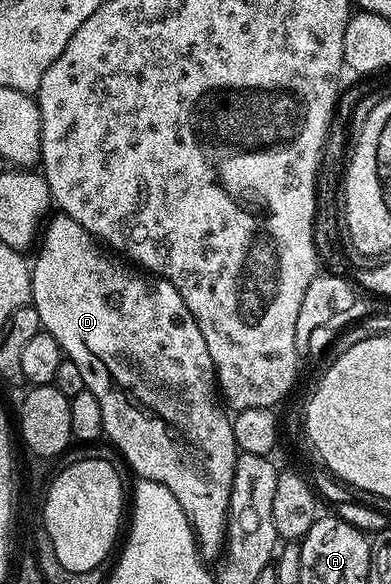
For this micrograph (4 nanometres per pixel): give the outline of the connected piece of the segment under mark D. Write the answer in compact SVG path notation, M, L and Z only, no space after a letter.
M54 214L45 221L40 232L40 239L36 244L37 248L38 253L35 254L34 260L32 256L30 270L32 307L36 310L36 314L40 314L40 322L44 331L52 334L52 338L56 338L56 342L60 342L65 359L76 362L80 375L84 377L86 391L96 394L96 402L100 402L102 407L102 430L105 439L107 441L110 439L122 451L122 456L130 463L131 470L136 474L135 477L160 482L164 486L168 486L168 490L172 490L172 494L176 494L176 502L180 502L180 510L184 510L184 514L192 526L194 537L198 543L198 551L201 552L203 561L211 562L210 560L216 559L217 556L219 559L220 553L226 547L226 515L232 494L232 478L240 453L238 443L234 441L234 425L231 417L229 415L226 417L227 409L220 403L218 378L214 370L212 354L208 354L208 342L204 342L204 334L200 334L200 326L194 321L194 316L188 310L184 298L180 298L180 294L176 290L176 286L172 286L172 282L162 279L161 276L135 270L126 262L117 264L113 260L115 257L104 251L103 245L94 239L91 232L84 230L84 226L80 226L80 222L67 216Z

